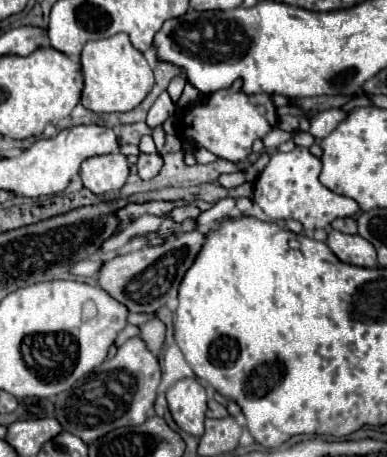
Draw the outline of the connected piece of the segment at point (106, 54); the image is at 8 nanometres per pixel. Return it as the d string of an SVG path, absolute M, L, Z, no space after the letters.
M115 34L105 40L87 42L81 52L81 66L85 76L85 88L81 104L97 114L101 112L129 112L149 94L153 86L153 70L145 56L131 46L127 34Z

